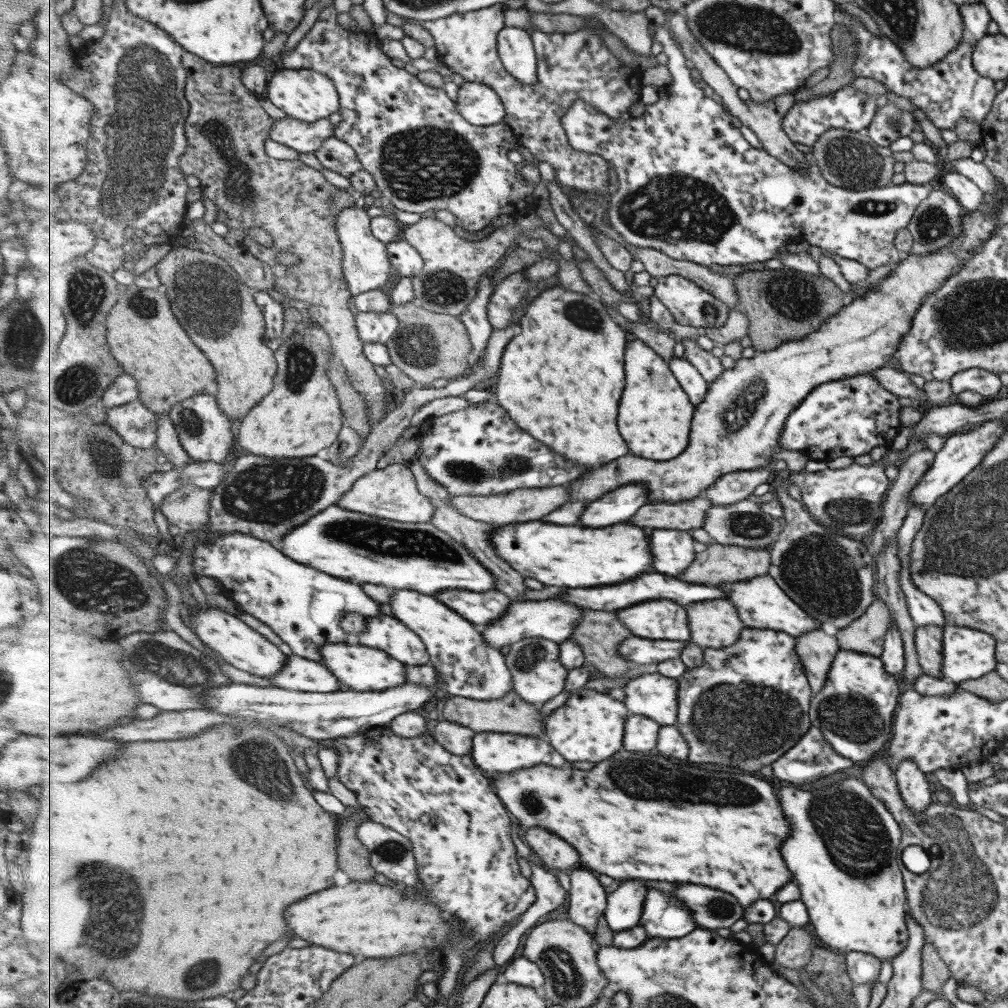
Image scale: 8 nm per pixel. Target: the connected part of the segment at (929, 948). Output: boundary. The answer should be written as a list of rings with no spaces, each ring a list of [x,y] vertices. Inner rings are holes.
[[[924,943],[920,950],[920,975],[922,988],[941,994],[943,982],[951,977],[947,965],[931,943]]]

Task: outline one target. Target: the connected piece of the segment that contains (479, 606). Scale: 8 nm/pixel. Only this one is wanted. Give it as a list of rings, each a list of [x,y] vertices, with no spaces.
[[[459,589],[443,590],[443,592],[437,592],[434,598],[480,628],[503,618],[510,604],[514,603],[513,599],[499,590],[483,593]]]

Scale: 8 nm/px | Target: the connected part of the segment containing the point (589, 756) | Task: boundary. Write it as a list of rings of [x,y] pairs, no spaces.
[[[585,686],[579,692],[572,693],[564,705],[546,717],[546,738],[570,763],[600,763],[624,749],[630,715],[624,702],[613,699],[607,692]]]

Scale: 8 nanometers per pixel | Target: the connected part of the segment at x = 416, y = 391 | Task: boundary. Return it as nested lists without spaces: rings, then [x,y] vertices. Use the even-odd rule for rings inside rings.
[[[494,329],[483,356],[476,362],[471,374],[449,381],[442,389],[430,386],[416,386],[405,393],[399,408],[390,409],[382,422],[373,424],[372,433],[348,466],[336,465],[324,455],[306,456],[305,458],[271,458],[247,453],[235,459],[219,486],[212,491],[210,524],[207,531],[201,531],[201,539],[212,541],[225,533],[240,532],[262,541],[274,544],[279,550],[281,539],[292,529],[305,524],[322,510],[335,505],[346,492],[365,474],[377,468],[381,456],[395,444],[410,426],[412,418],[424,404],[438,398],[463,396],[473,390],[481,381],[498,376],[501,356],[505,352],[511,334],[507,330]]]

